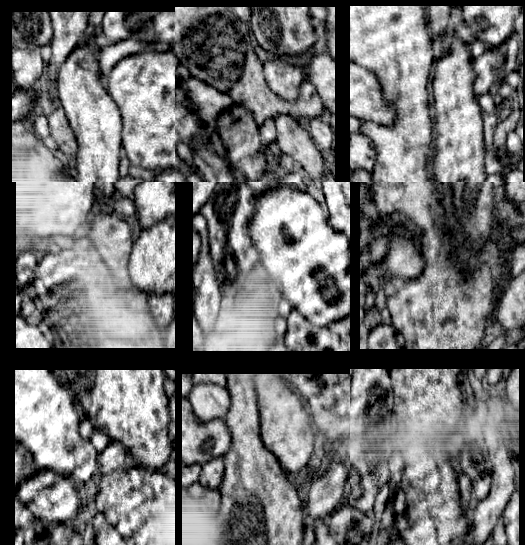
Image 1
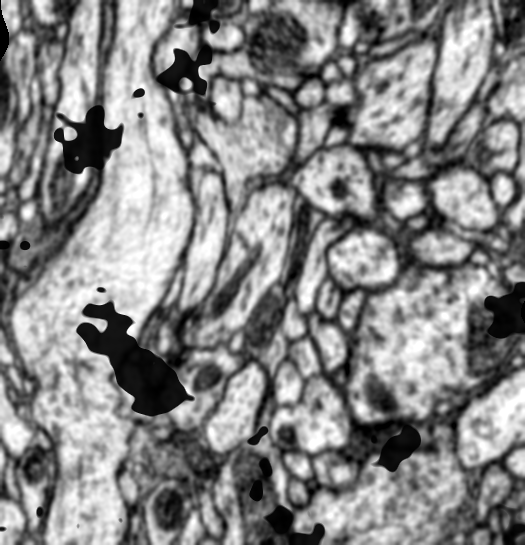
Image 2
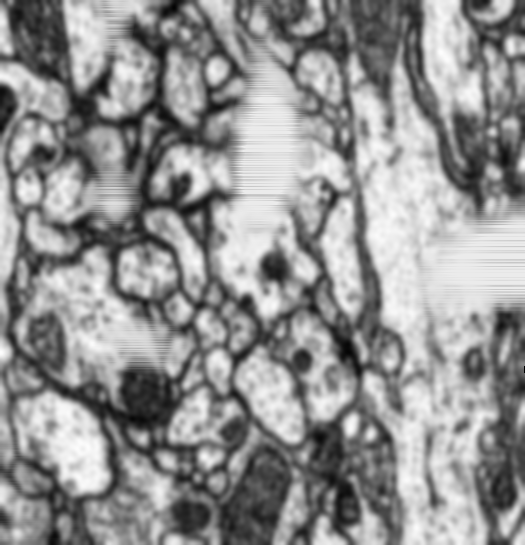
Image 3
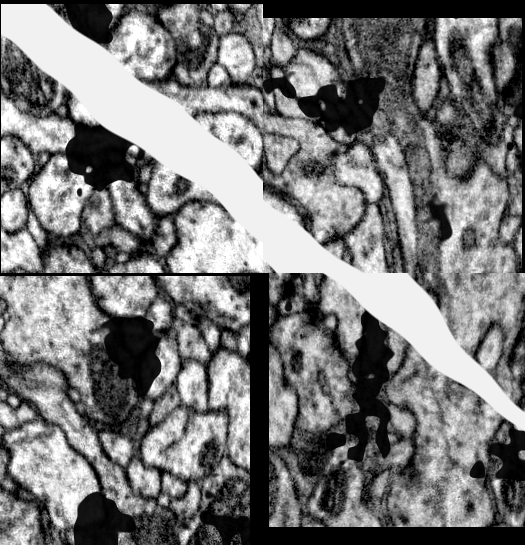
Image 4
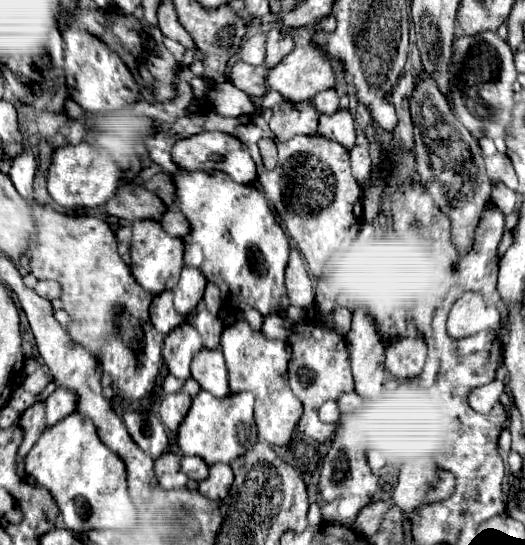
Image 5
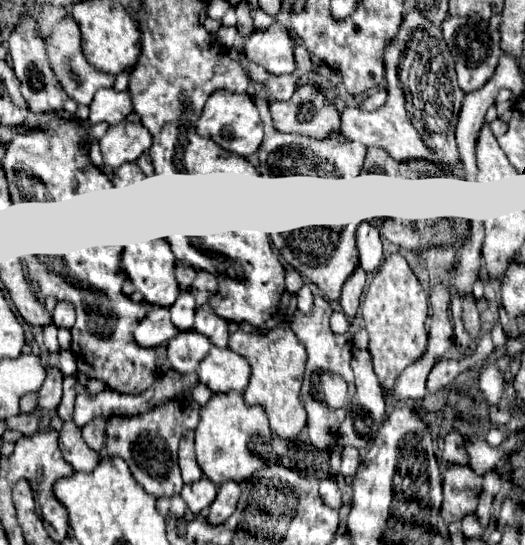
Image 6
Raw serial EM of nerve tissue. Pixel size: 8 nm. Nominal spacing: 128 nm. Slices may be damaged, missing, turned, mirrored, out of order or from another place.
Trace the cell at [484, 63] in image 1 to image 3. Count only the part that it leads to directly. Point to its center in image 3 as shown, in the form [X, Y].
[498, 90]

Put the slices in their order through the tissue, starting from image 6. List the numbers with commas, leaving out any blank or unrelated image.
6, 5, 4, 3, 2, 1

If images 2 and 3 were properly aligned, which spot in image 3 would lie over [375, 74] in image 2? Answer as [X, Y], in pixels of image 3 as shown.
[160, 63]

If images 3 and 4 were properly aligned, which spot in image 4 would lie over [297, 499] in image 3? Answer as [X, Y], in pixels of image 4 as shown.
[282, 505]

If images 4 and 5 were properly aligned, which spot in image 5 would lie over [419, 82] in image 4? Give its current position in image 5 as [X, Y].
[408, 93]

